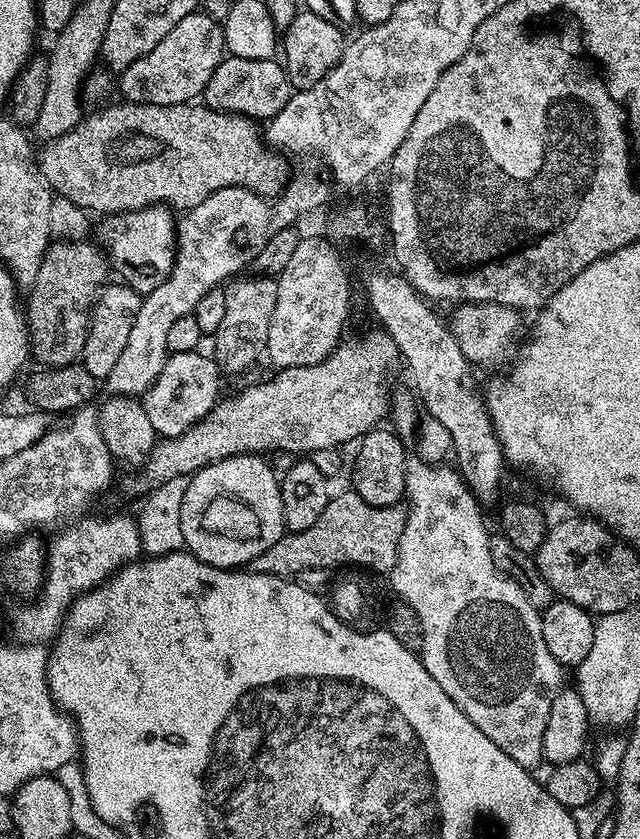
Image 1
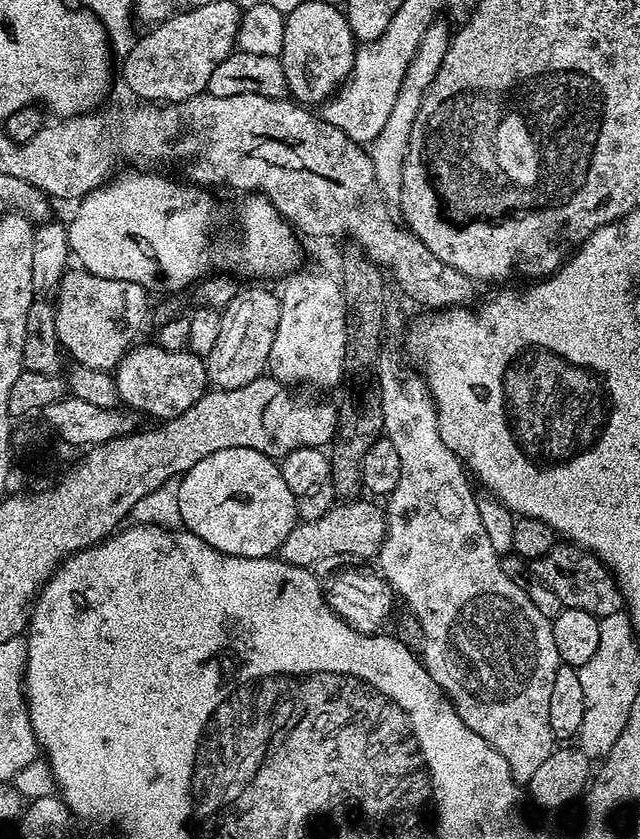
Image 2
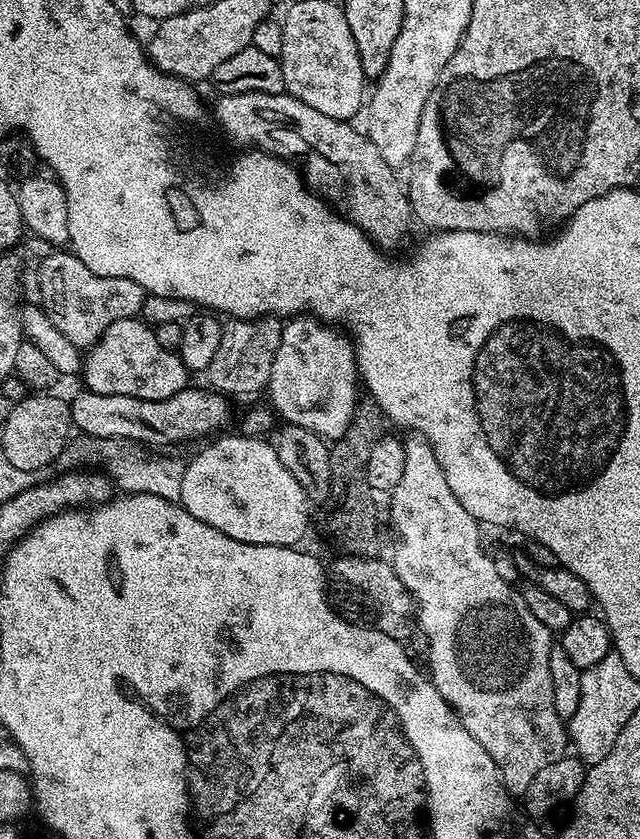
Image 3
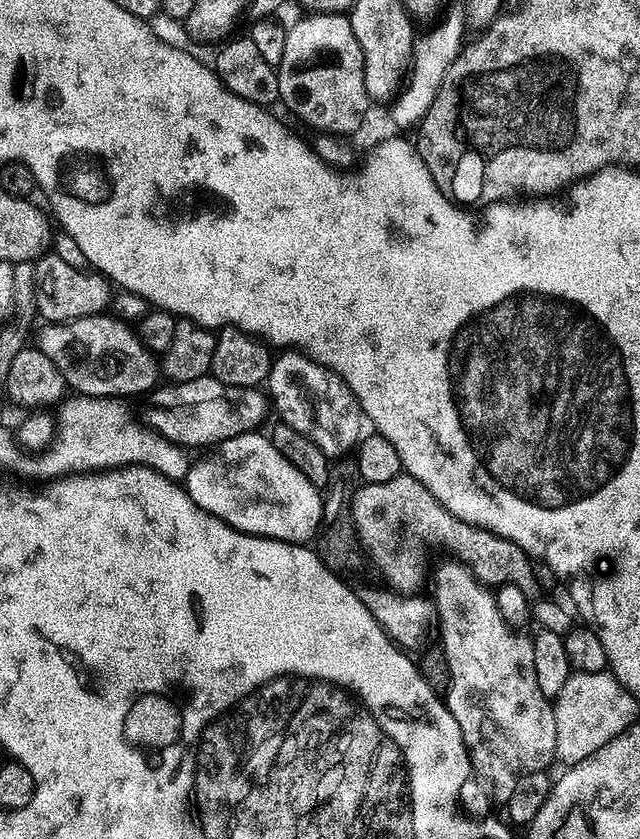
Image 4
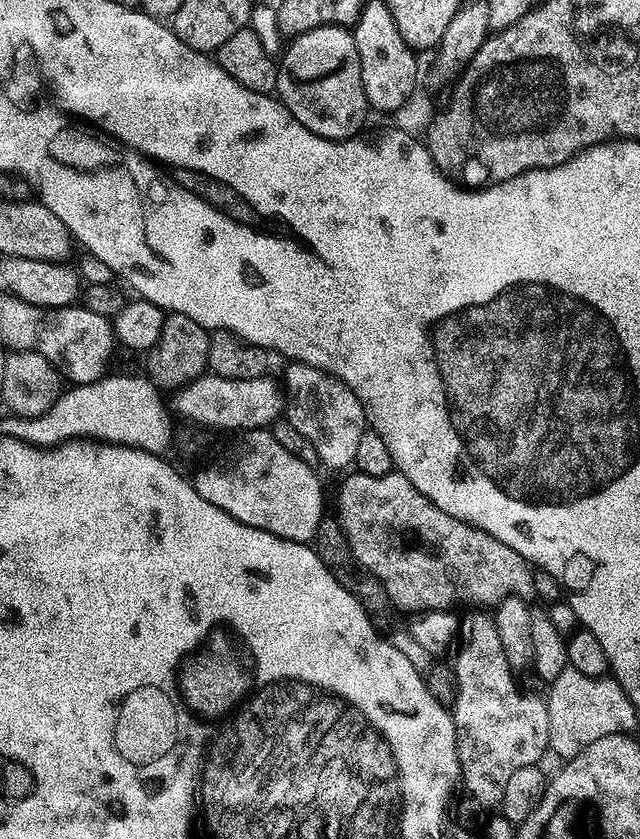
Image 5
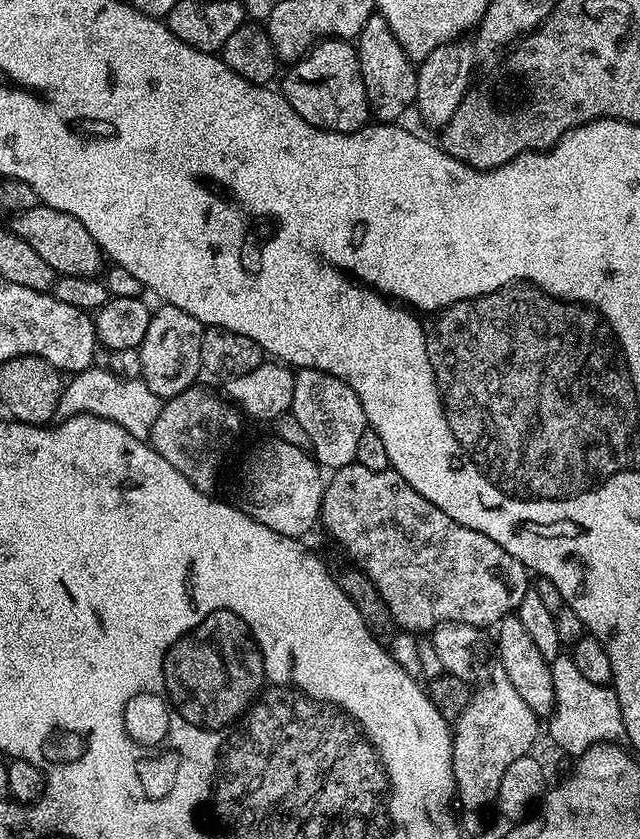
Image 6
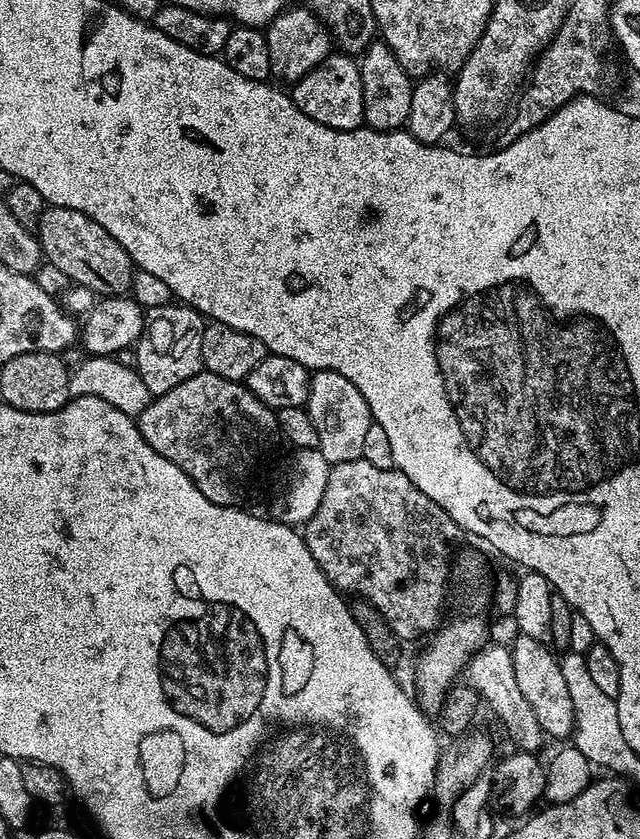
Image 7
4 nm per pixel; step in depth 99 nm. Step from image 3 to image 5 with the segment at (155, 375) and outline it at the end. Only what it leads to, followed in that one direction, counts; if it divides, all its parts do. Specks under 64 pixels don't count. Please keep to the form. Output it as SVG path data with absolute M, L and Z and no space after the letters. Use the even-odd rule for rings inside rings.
M87 306L70 308L49 308L40 311L38 338L32 351L42 354L55 366L61 377L67 378L72 384L90 384L98 382L109 375L112 355L118 349L118 341L111 319L102 314L94 314Z

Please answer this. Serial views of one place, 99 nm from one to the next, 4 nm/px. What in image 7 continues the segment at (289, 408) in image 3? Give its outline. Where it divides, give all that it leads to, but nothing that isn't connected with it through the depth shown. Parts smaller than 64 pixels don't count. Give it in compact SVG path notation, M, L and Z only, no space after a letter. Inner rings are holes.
M313 371L308 381L306 407L310 422L314 422L314 430L318 430L318 448L329 465L361 459L366 430L370 430L374 421L366 398L362 398L358 386L354 386L350 378L342 378L337 372Z

